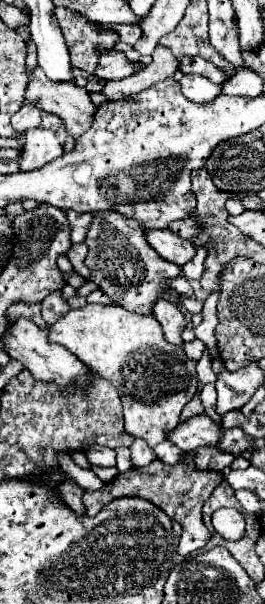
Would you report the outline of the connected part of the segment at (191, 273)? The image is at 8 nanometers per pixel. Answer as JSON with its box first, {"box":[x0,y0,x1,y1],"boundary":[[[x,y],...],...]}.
{"box":[183,247,207,281],"boundary":[[[199,247],[193,261],[187,261],[183,265],[183,275],[189,279],[189,281],[199,281],[201,279],[201,273],[203,273],[203,261],[207,257],[207,249]]]}

